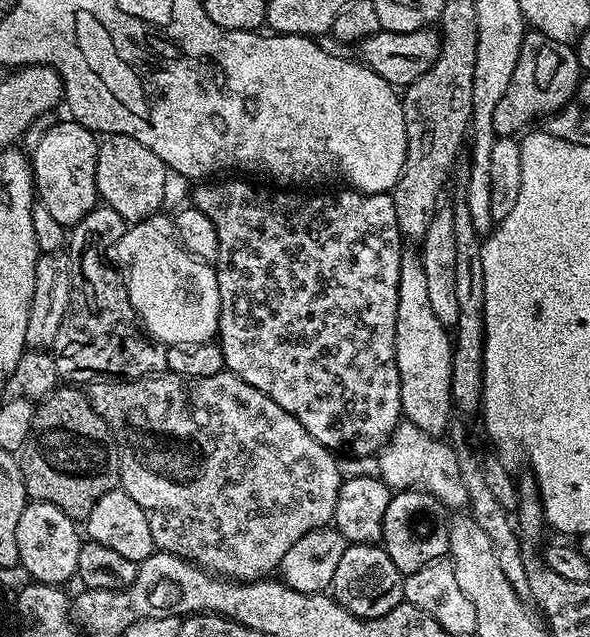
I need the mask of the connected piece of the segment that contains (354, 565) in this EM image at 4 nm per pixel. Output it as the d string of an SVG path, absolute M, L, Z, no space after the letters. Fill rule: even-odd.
M351 543L346 546L343 557L339 557L331 594L339 605L343 605L343 609L347 609L355 617L378 619L391 613L391 609L403 602L404 584L405 576L399 569L395 569L395 561L391 561L384 546L376 543Z

